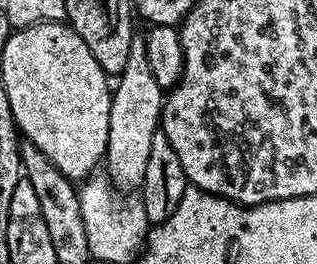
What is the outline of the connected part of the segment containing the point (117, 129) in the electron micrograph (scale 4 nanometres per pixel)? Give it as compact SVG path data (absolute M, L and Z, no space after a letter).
M133 39L130 58L126 60L126 70L120 72L112 88L106 153L107 179L111 180L112 187L121 193L135 193L146 178L146 161L150 158L154 134L160 131L160 115L164 109L165 95L165 89L158 86L158 81L150 70L143 39Z

